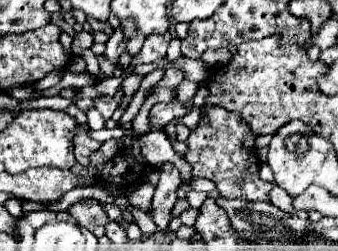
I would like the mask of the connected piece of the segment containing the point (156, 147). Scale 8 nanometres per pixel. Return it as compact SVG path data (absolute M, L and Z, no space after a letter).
M153 130L149 134L139 136L139 146L141 146L141 152L149 164L159 166L163 162L171 162L177 167L182 178L192 178L190 165L176 154L163 130Z

